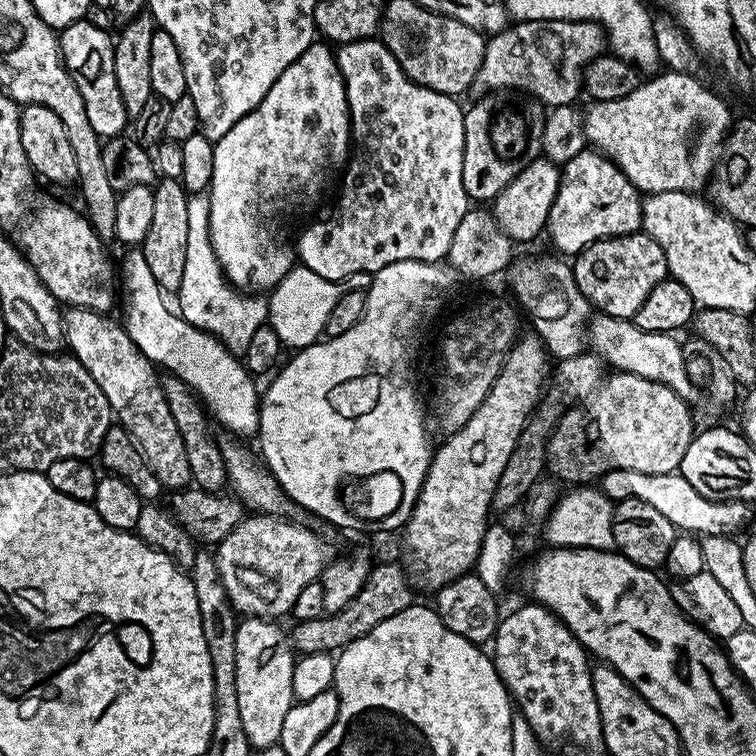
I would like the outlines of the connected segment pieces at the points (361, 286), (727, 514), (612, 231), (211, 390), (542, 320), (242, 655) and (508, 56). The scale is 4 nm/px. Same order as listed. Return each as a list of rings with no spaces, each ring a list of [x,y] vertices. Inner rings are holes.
[[[295,265],[291,271],[283,276],[282,282],[276,284],[276,286],[271,289],[268,296],[267,321],[270,327],[275,330],[275,333],[278,334],[281,345],[285,347],[290,346],[292,350],[306,348],[311,344],[317,343],[319,338],[323,335],[327,315],[330,314],[331,310],[334,310],[334,305],[338,302],[338,298],[346,293],[367,291],[372,287],[372,277],[373,275],[371,273],[363,272],[362,274],[354,274],[344,280],[334,281],[319,277],[318,274],[315,274],[314,271],[304,265]]]
[[[614,470],[602,478],[602,491],[613,502],[638,498],[658,510],[677,530],[684,534],[739,537],[752,520],[753,505],[747,500],[711,500],[702,498],[679,471],[670,474],[638,474],[638,470]]]
[[[585,150],[574,154],[570,162],[562,165],[558,194],[554,206],[550,206],[546,229],[546,236],[552,239],[557,253],[572,258],[596,240],[604,240],[607,236],[628,236],[641,228],[642,194],[613,160],[598,150]]]
[[[132,246],[127,249],[124,261],[119,261],[118,272],[122,277],[122,308],[124,304],[124,317],[122,323],[126,334],[130,334],[130,342],[142,350],[144,357],[151,364],[167,370],[171,375],[180,380],[185,380],[188,387],[196,393],[202,401],[205,409],[210,413],[211,419],[216,420],[225,428],[225,433],[236,438],[255,437],[260,430],[260,397],[261,393],[256,392],[257,381],[251,372],[244,366],[243,359],[236,356],[228,347],[220,341],[217,336],[209,332],[198,330],[198,326],[190,326],[175,311],[168,309],[165,293],[154,282],[154,274],[150,274],[150,266],[146,266],[146,254],[143,247]]]
[[[559,255],[544,256],[535,260],[528,256],[525,260],[513,259],[506,277],[512,283],[512,292],[520,299],[526,315],[532,319],[535,335],[544,341],[545,349],[553,357],[578,356],[586,348],[586,329],[594,315],[594,309],[578,290],[578,282],[572,277],[572,265]]]
[[[249,616],[241,619],[236,626],[236,637],[234,638],[234,666],[236,667],[236,685],[238,686],[238,715],[242,718],[242,730],[246,730],[246,738],[253,749],[258,748],[275,748],[280,743],[280,735],[282,734],[282,721],[285,720],[286,714],[290,714],[294,699],[292,694],[293,689],[293,675],[294,668],[297,662],[297,657],[294,655],[294,645],[290,639],[289,633],[283,632],[279,628],[279,623],[273,622],[268,618],[261,618],[258,616]]]
[[[521,20],[487,37],[474,88],[480,94],[511,90],[557,108],[581,95],[585,68],[605,52],[604,27],[593,20]]]

